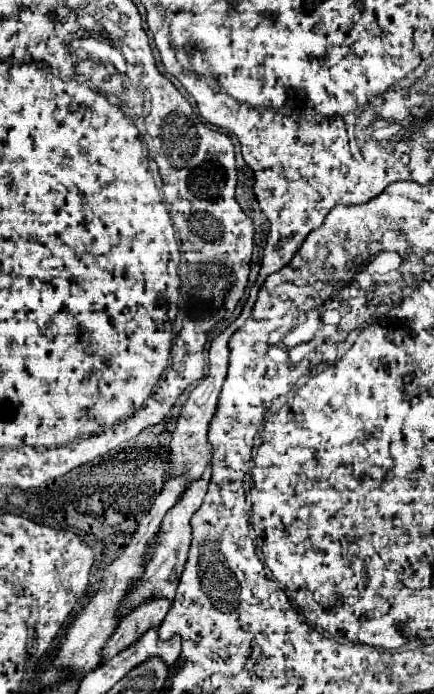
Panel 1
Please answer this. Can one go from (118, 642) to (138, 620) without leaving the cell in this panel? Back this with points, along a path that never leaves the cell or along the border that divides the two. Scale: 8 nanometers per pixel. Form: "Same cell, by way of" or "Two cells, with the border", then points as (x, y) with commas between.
Same cell, by way of (122, 640), (131, 623)

